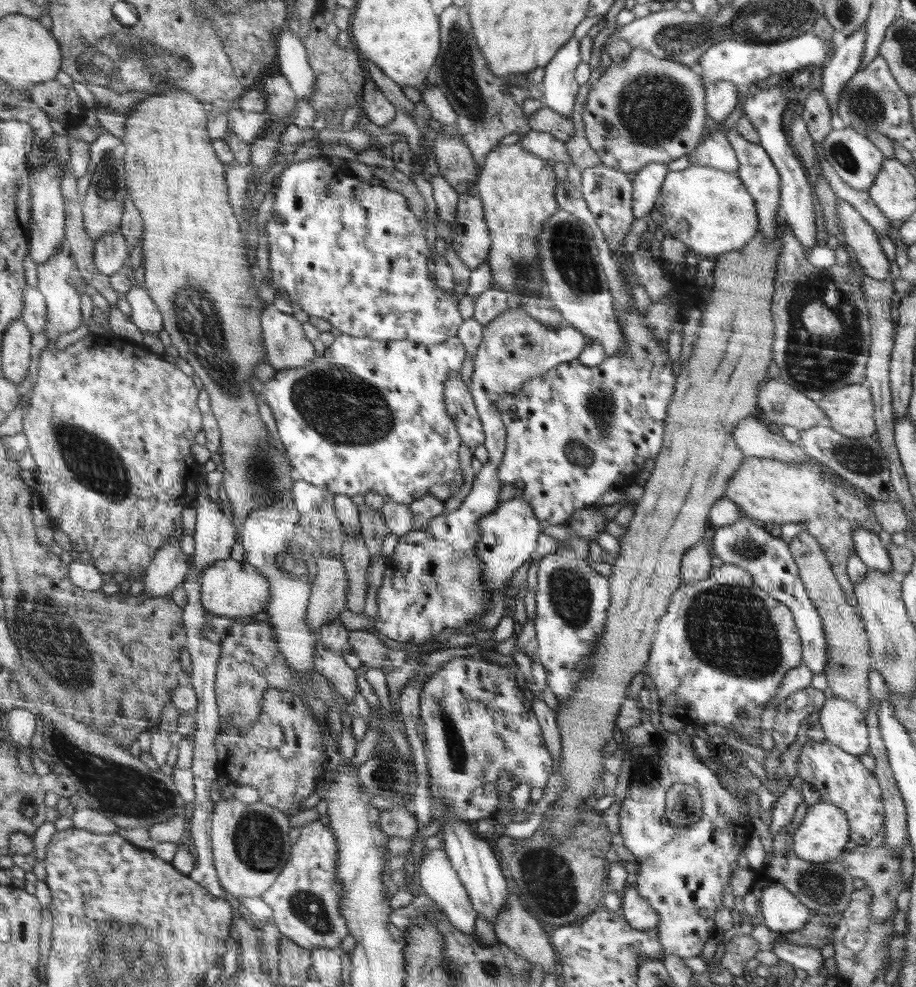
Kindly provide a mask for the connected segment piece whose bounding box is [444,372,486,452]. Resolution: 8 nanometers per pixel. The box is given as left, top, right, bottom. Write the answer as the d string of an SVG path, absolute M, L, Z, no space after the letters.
M451 372L444 386L444 402L447 403L448 414L452 416L464 444L474 452L478 444L486 440L486 432L476 410L474 396L462 376L456 372Z

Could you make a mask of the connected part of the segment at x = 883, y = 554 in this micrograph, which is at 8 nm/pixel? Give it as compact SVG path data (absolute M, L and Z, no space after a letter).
M862 526L854 532L857 556L862 563L870 570L890 575L893 572L891 559L887 548L880 543L878 534L864 530Z

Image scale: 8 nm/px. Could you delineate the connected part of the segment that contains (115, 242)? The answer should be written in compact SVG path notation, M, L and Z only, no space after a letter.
M121 228L106 232L96 243L96 264L100 272L114 276L114 274L125 270L131 249L132 247Z

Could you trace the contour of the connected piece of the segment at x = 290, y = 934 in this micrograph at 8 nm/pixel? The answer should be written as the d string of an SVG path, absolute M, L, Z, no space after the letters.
M320 819L300 827L300 838L292 845L291 860L284 866L271 889L260 896L272 908L275 924L283 936L308 950L339 950L342 940L349 935L346 917L338 909L344 891L336 879L336 843L332 827L325 826Z

